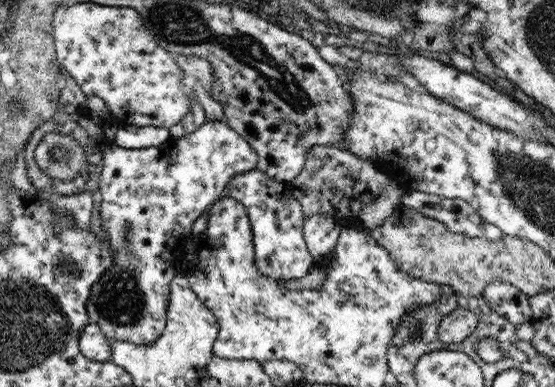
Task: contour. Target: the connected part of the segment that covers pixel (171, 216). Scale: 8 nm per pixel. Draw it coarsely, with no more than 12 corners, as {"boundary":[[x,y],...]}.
{"boundary":[[224,120],[112,142],[91,286],[110,344],[150,345],[194,223],[257,153]]}

